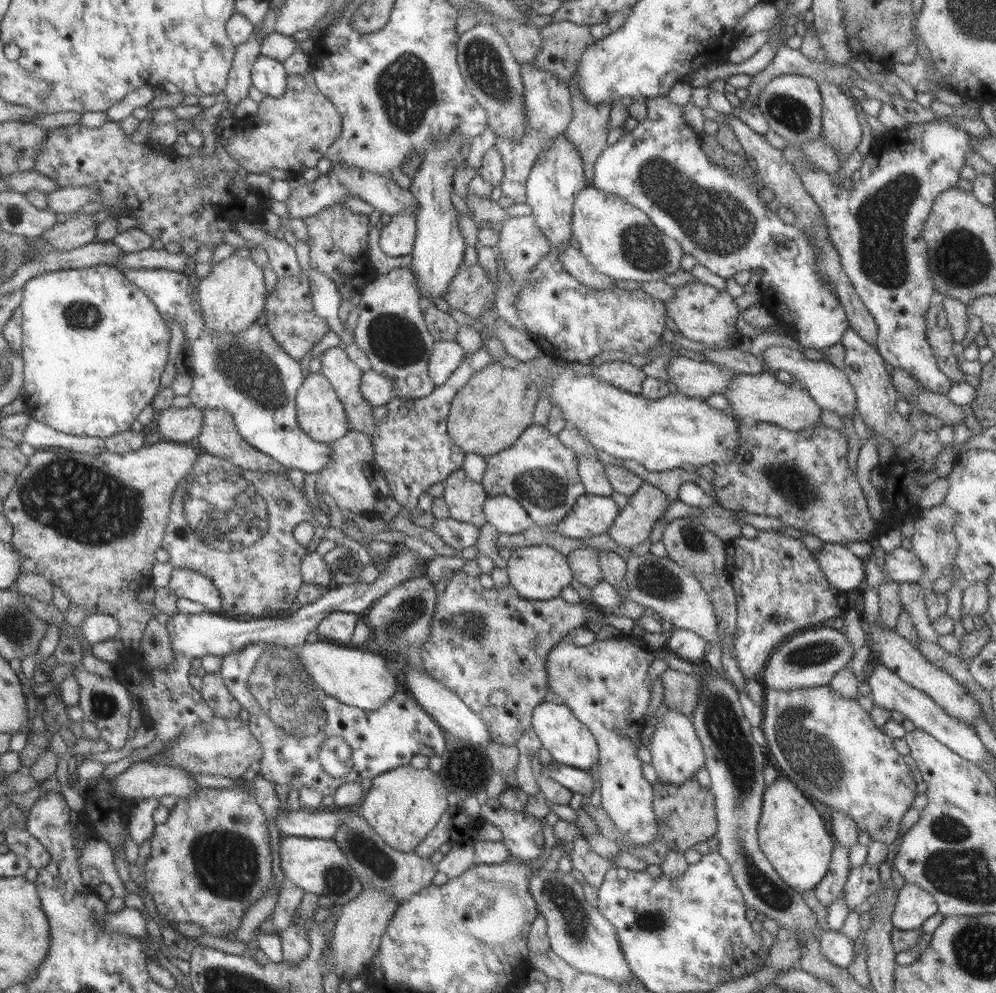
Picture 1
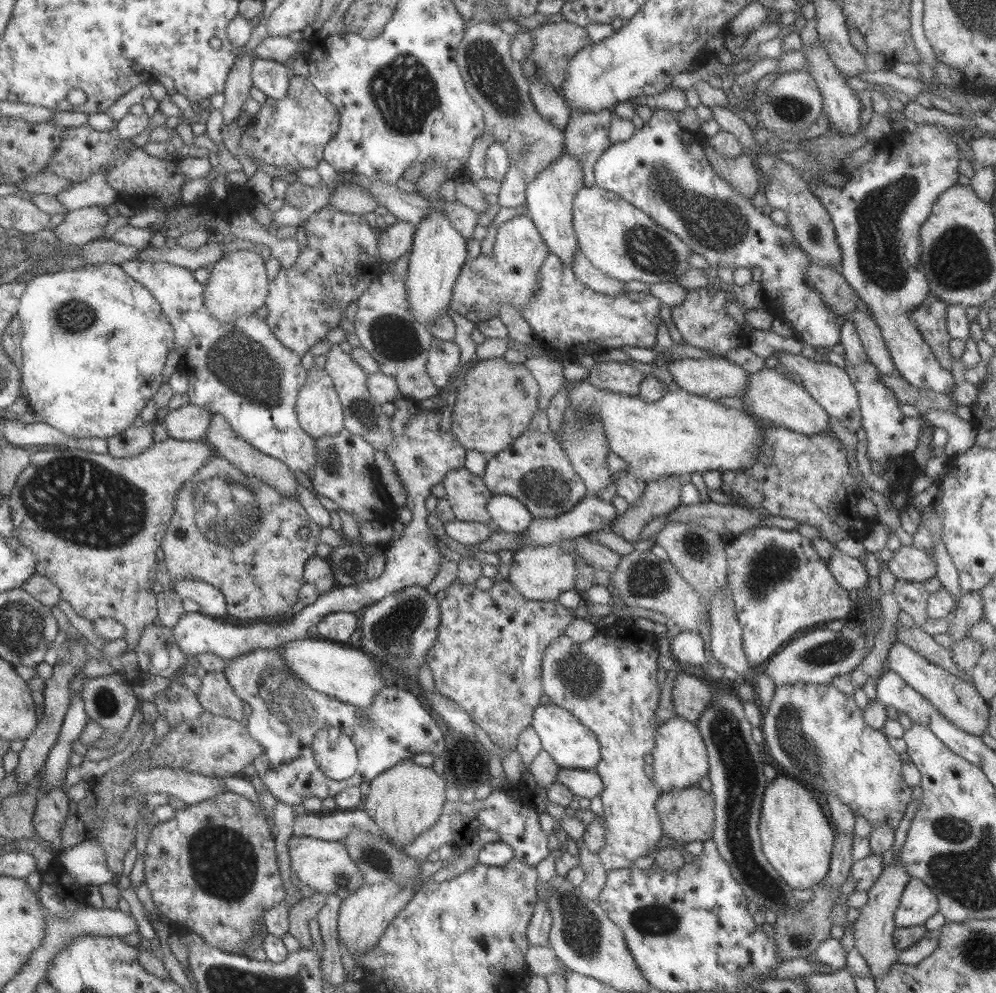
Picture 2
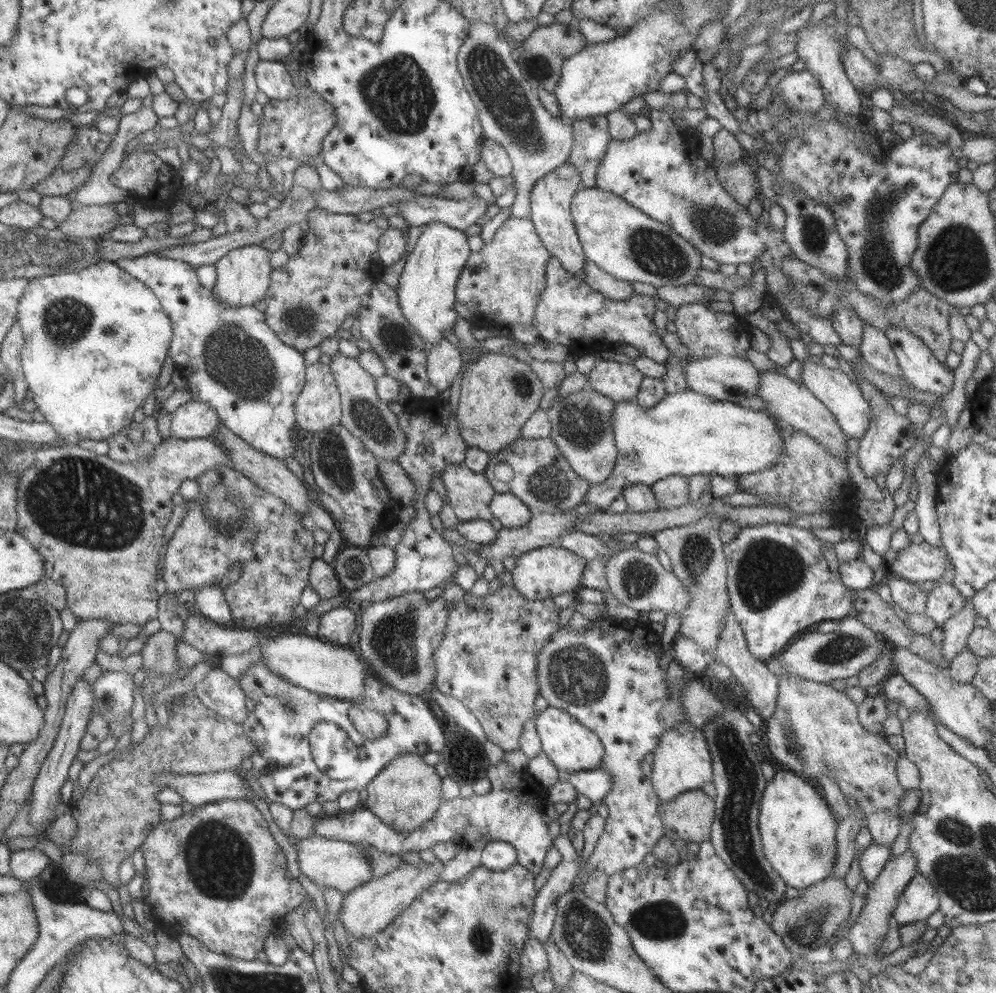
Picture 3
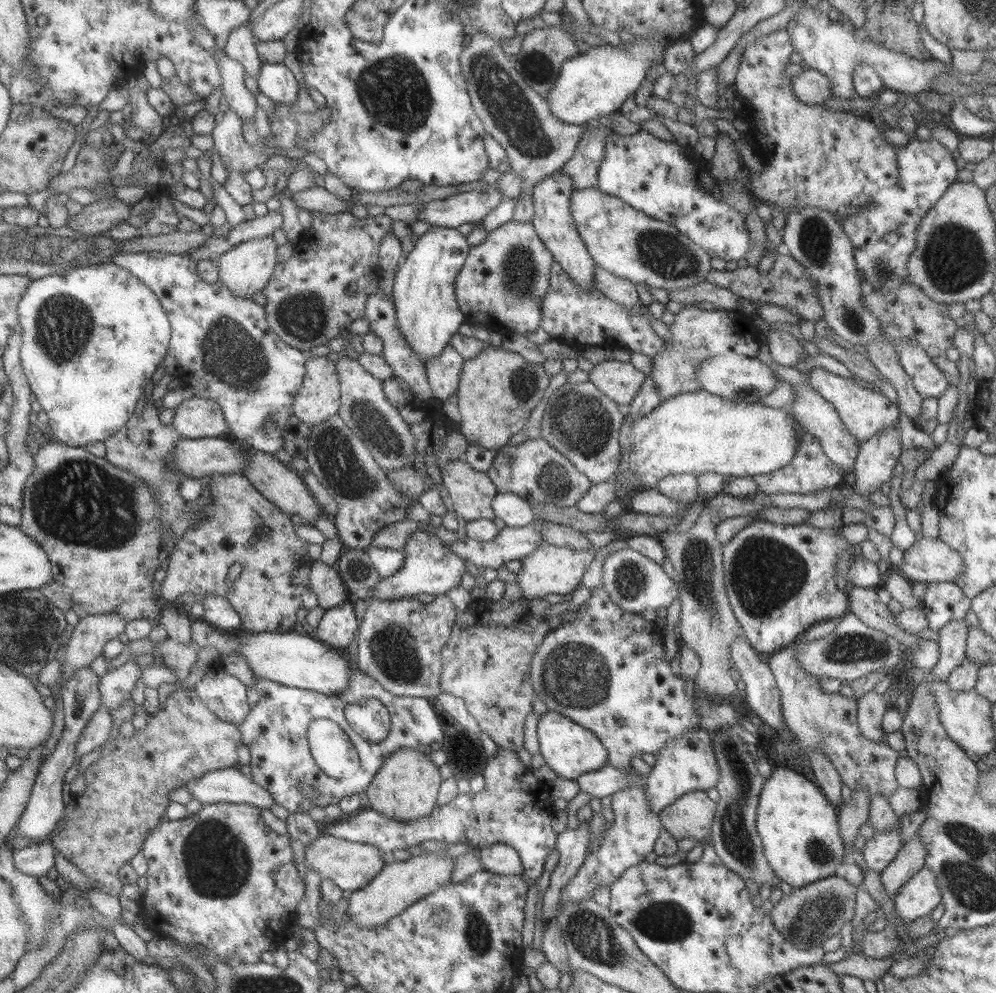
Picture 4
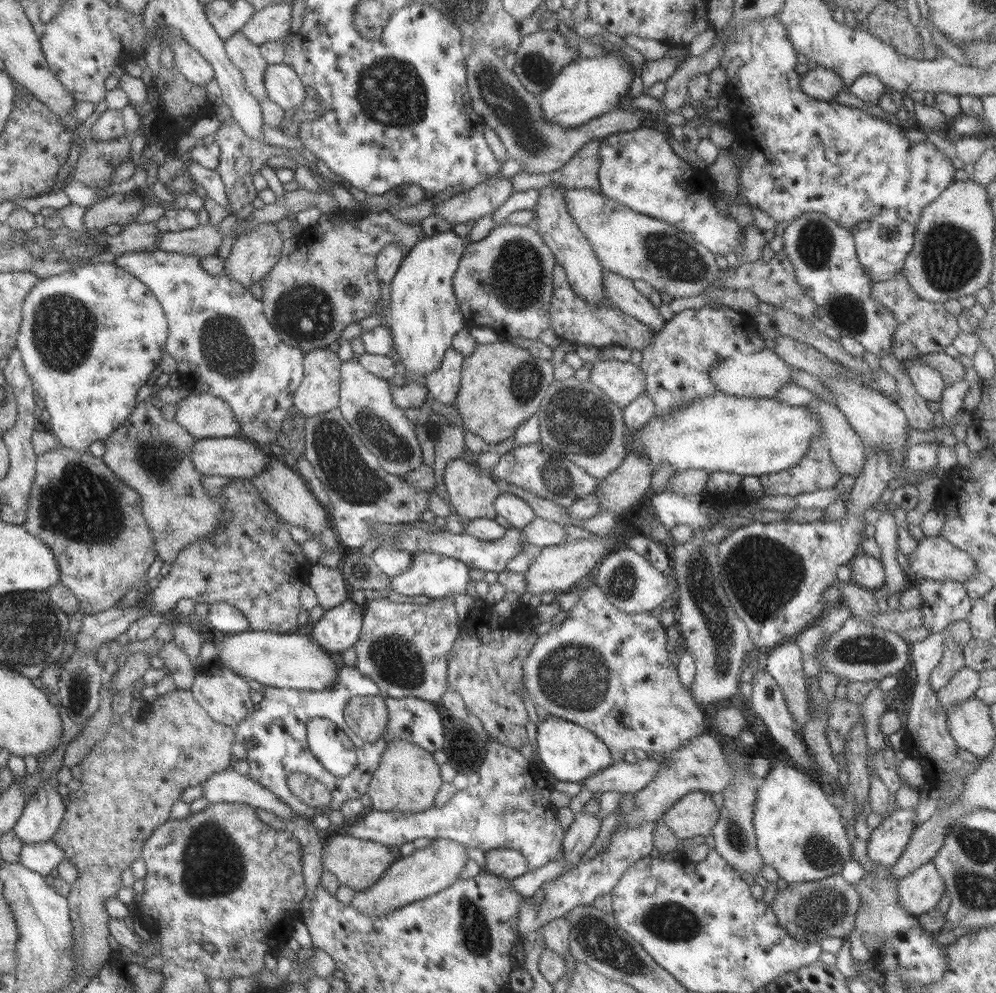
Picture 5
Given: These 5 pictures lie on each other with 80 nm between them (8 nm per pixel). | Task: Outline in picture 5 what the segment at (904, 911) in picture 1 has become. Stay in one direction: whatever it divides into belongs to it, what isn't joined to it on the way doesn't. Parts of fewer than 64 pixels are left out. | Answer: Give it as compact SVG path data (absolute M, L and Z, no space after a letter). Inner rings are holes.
M930 860L896 883L898 903L903 911L913 917L919 917L935 909L944 892L942 878Z

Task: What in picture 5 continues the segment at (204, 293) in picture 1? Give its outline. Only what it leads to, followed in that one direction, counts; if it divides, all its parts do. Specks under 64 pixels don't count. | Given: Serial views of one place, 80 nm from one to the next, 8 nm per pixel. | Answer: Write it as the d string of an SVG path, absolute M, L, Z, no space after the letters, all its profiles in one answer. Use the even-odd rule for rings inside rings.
M274 223L261 224L253 231L236 237L228 256L222 260L221 273L243 288L259 283L278 262L282 241Z

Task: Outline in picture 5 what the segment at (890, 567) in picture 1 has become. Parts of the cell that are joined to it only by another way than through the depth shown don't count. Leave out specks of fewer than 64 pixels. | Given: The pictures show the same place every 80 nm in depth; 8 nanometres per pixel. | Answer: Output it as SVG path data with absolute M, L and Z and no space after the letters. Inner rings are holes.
M938 534L921 537L906 561L909 579L915 574L919 576L919 580L954 581L963 584L975 574L972 558Z

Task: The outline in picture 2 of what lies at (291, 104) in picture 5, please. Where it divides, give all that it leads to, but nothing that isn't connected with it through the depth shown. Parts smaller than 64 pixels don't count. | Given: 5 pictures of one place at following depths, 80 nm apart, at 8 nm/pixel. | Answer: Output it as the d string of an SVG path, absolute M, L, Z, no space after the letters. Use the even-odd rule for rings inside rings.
M255 56L252 59L250 75L252 86L261 91L265 97L280 100L286 96L289 79L283 63Z

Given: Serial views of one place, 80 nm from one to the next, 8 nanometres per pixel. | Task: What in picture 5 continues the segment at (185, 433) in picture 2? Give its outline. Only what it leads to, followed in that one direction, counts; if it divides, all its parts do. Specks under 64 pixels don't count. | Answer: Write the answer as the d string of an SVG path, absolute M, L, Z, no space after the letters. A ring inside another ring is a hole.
M190 392L176 405L174 421L195 440L241 437L231 409L220 398Z

